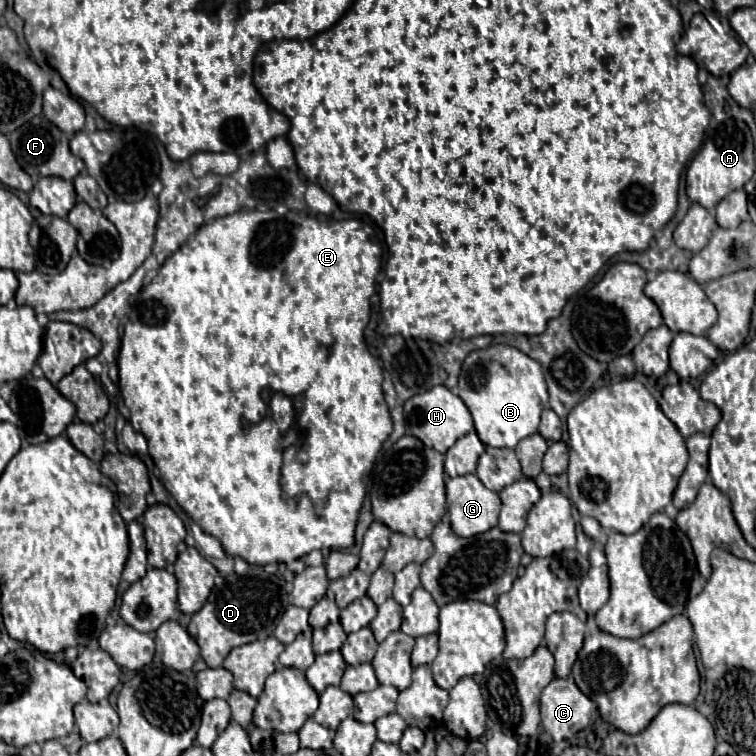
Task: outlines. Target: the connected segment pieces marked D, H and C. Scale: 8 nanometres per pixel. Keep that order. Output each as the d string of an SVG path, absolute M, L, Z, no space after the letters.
M231 574L225 578L225 586L215 588L207 604L193 614L188 633L197 640L201 648L201 658L209 668L219 668L227 654L243 644L267 638L279 624L285 608L289 606L283 580L277 576L239 576Z
M435 386L423 394L417 394L405 402L405 420L413 436L417 436L425 446L435 448L437 452L449 450L461 436L473 430L473 418L459 396L455 396L445 386Z
M553 678L541 694L541 722L555 742L569 740L585 730L595 712L591 702L573 682L573 678Z

